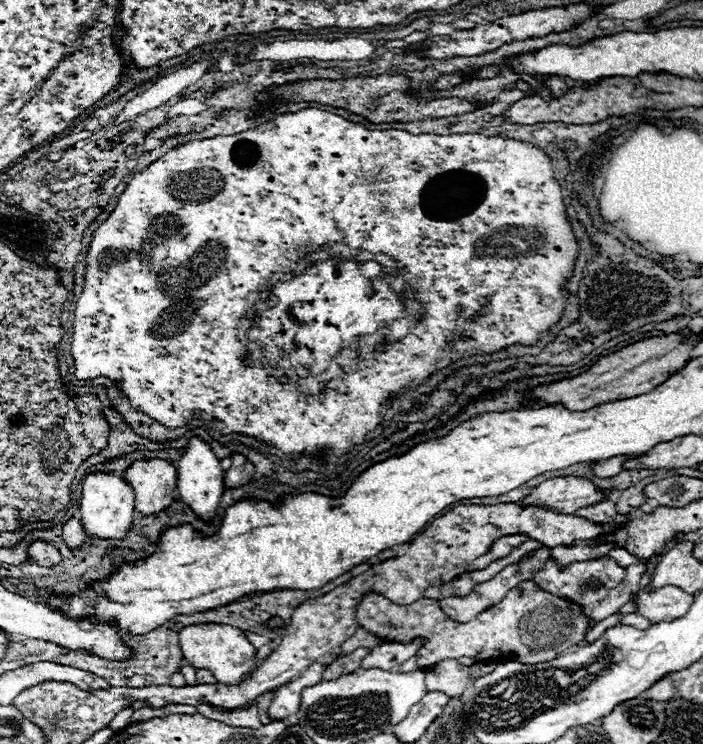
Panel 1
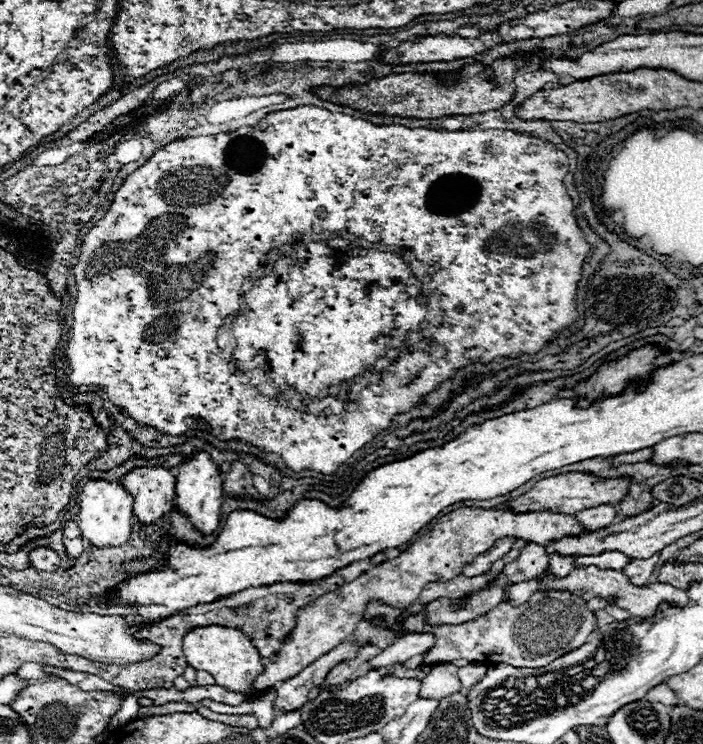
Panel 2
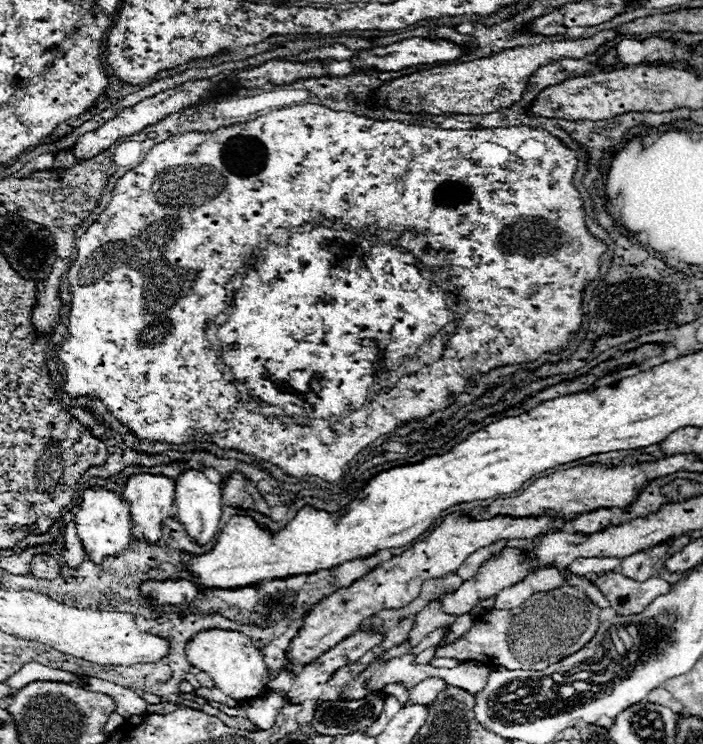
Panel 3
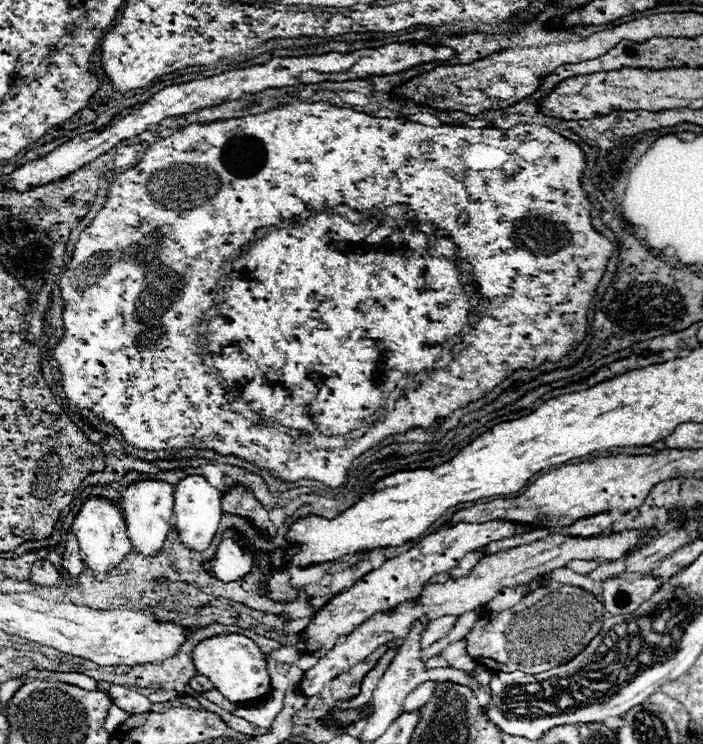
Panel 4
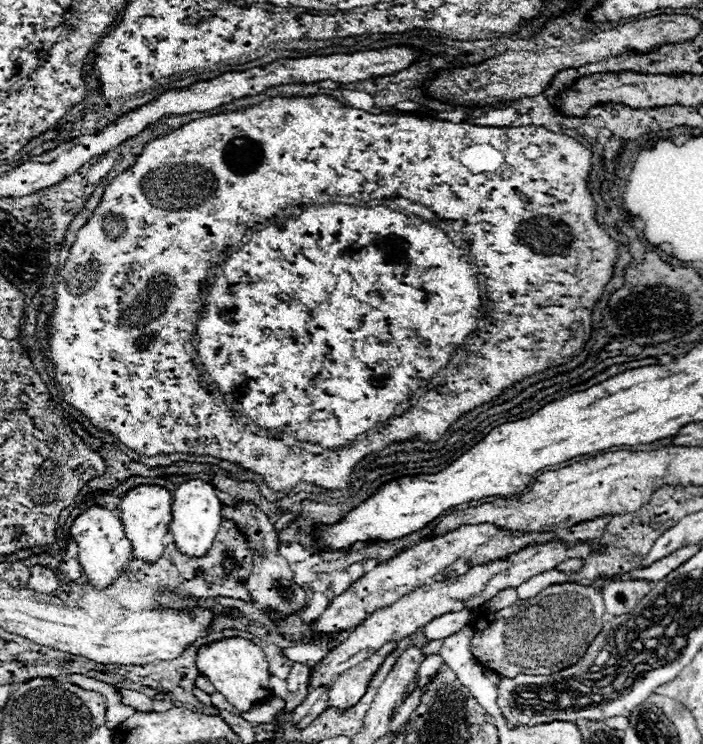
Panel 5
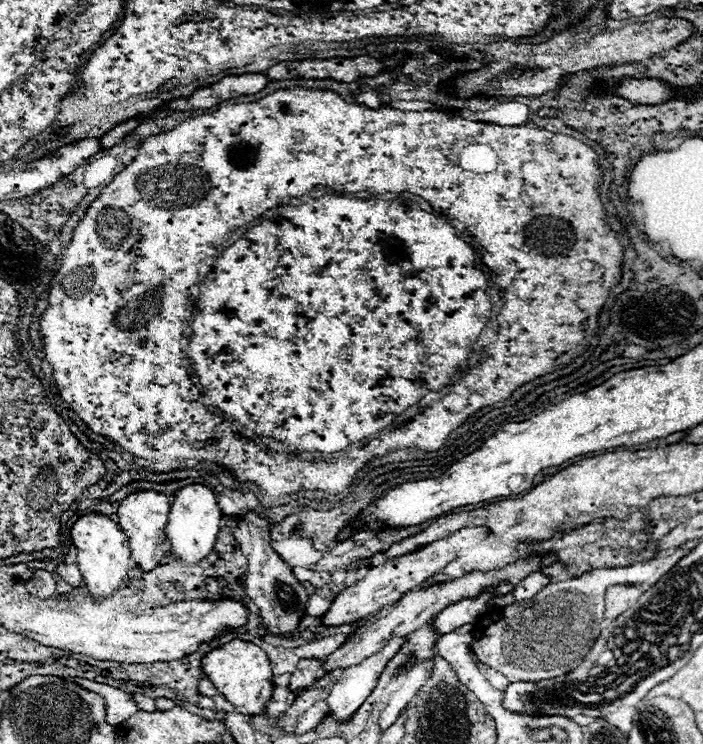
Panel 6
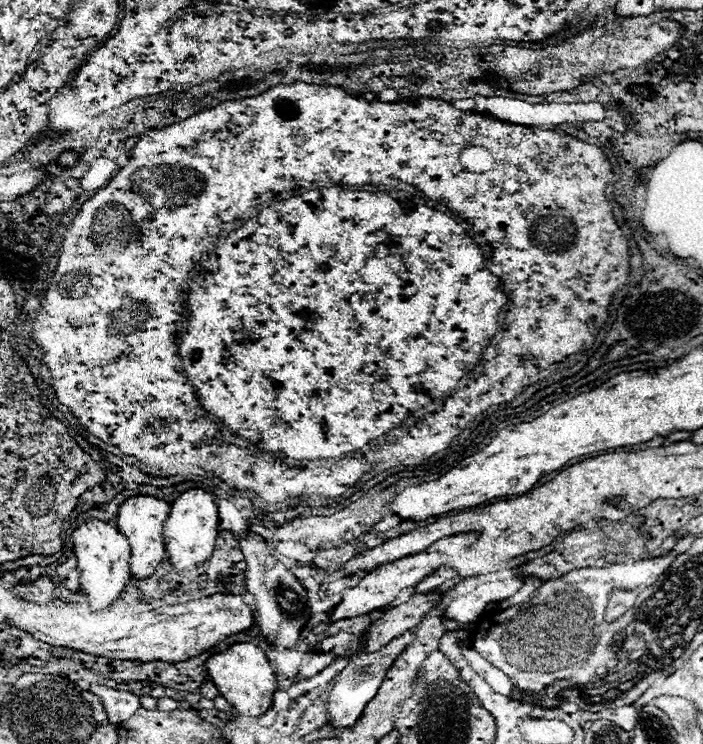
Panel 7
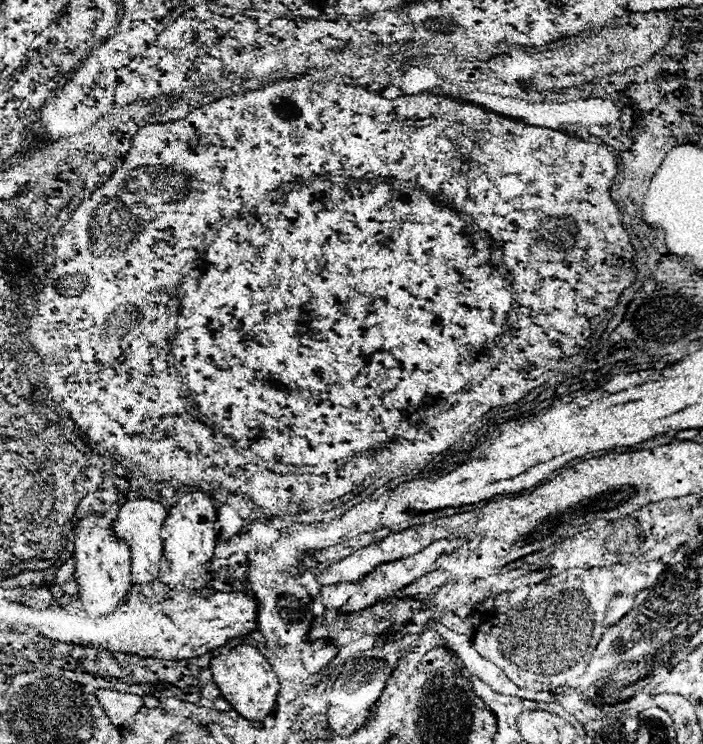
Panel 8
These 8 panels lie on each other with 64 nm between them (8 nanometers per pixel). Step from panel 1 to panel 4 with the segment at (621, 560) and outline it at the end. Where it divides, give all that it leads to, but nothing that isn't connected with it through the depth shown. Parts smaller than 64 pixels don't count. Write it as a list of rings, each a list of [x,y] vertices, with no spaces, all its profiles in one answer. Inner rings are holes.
[[[572,560],[572,562],[568,562],[566,566],[568,566],[570,570],[574,570],[576,574],[586,574],[588,570],[596,568],[596,564],[598,564],[598,560],[592,560],[592,562],[586,562],[586,560]]]

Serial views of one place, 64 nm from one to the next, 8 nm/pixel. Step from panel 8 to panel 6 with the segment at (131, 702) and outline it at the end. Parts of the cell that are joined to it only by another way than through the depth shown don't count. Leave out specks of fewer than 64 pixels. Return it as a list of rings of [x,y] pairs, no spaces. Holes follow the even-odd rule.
[[[74,680],[74,682],[82,684],[82,688],[88,688],[90,692],[96,692],[104,698],[106,720],[112,726],[118,726],[120,722],[128,720],[128,716],[134,716],[138,712],[132,694],[128,694],[120,688],[114,688],[114,686],[108,686],[108,684],[98,684],[98,682],[92,682],[92,680]]]

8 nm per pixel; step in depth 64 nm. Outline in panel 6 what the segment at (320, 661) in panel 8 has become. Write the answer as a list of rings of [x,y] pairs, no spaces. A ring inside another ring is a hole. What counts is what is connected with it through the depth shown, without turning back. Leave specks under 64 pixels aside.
[[[306,660],[298,662],[296,672],[290,678],[290,690],[306,690],[318,676],[322,674],[322,660]]]

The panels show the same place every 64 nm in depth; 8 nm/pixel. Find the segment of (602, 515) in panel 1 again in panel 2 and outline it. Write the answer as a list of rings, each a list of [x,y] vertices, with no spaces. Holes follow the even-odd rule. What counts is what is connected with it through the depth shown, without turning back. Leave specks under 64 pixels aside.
[[[602,504],[600,508],[596,510],[584,510],[584,512],[578,512],[576,514],[576,520],[580,524],[584,524],[586,530],[598,530],[602,526],[608,526],[612,524],[616,518],[616,508],[612,504]]]

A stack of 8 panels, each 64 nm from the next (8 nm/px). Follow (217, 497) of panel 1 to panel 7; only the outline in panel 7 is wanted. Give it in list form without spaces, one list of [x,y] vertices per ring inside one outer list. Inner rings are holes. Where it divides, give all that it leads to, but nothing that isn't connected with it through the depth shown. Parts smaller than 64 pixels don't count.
[[[192,488],[192,490],[186,490],[184,494],[180,494],[172,502],[168,520],[164,522],[162,538],[164,538],[164,546],[166,546],[166,556],[174,568],[186,570],[194,564],[198,566],[198,564],[206,562],[212,556],[214,544],[218,538],[218,508],[214,504],[214,496],[200,488]]]

